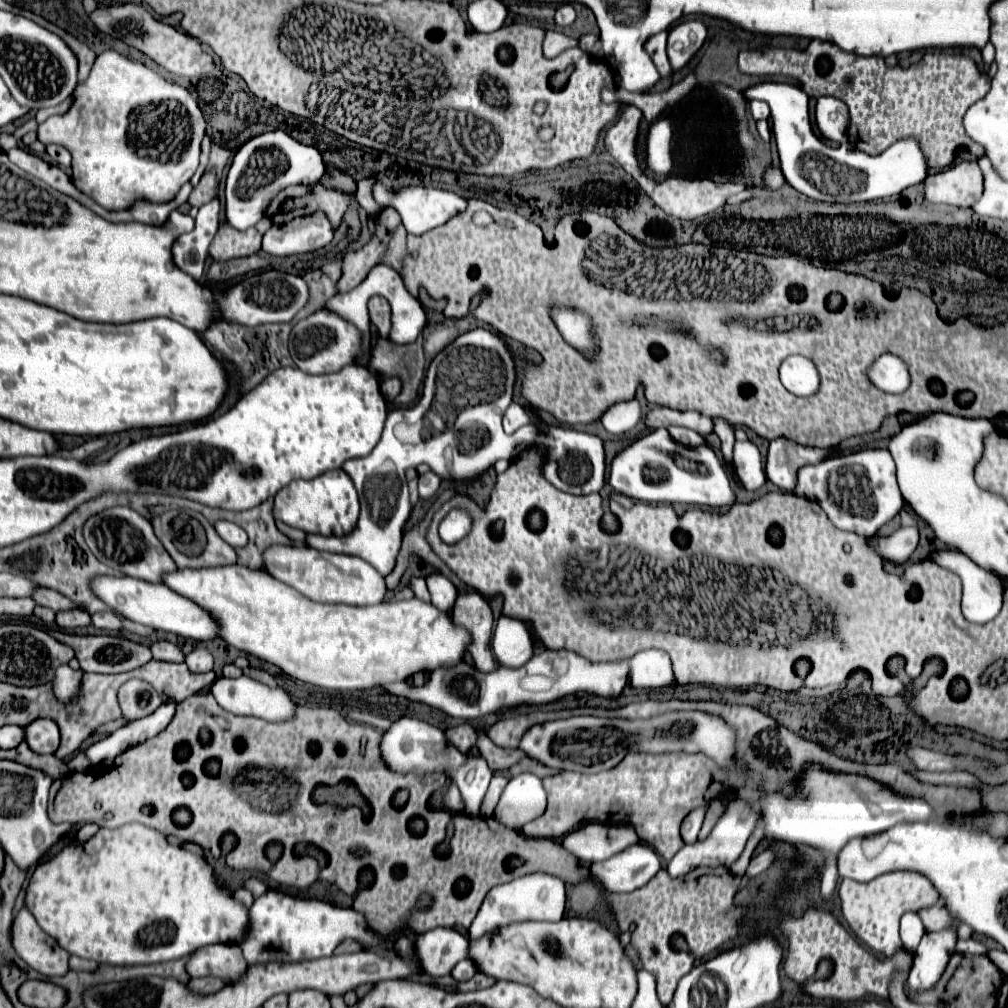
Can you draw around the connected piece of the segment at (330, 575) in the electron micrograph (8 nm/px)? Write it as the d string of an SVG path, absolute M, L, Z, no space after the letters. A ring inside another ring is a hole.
M271 546L265 552L263 564L273 578L289 584L315 602L369 606L383 602L387 592L385 578L371 564L357 556L321 552L309 546Z

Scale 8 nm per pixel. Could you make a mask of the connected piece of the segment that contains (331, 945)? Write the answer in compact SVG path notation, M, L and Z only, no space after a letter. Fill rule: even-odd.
M267 890L263 896L255 898L253 906L249 908L249 928L249 934L239 942L239 946L251 966L265 964L269 960L303 962L331 956L337 944L345 938L357 940L363 946L393 948L395 944L395 940L383 942L377 934L373 934L363 914L351 908L337 908L321 900L301 900L275 890Z

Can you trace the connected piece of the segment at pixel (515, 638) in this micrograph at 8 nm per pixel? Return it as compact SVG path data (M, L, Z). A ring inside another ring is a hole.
M501 616L493 632L491 648L503 666L519 668L533 656L533 638L521 620Z

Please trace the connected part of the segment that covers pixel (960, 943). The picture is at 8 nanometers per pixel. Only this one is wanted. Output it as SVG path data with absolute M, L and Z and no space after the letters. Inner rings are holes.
M957 936L957 952L961 952L961 954L965 954L965 952L979 952L979 954L985 954L987 948L985 948L981 942L973 940L973 938L963 940L963 938Z

